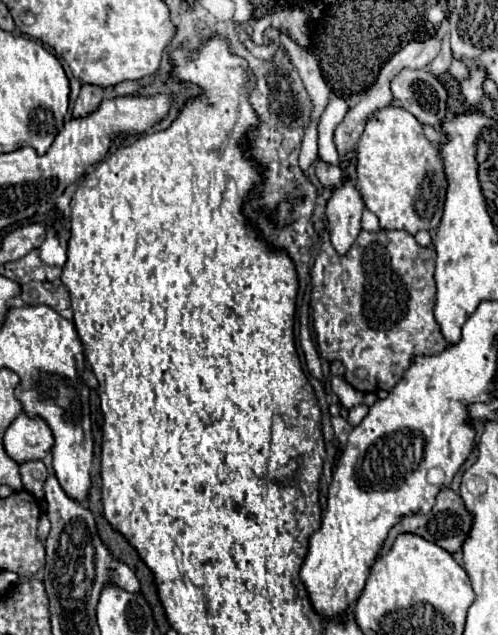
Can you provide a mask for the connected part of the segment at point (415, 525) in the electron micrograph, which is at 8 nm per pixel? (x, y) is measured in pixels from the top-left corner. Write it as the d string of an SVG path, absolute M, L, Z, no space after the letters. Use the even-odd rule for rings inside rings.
M442 488L440 494L436 496L434 508L432 508L428 514L412 514L412 516L406 516L406 518L402 518L402 520L390 530L390 534L388 534L386 542L384 542L384 548L382 548L382 552L380 552L380 556L388 552L388 548L392 546L392 542L396 540L396 536L402 534L402 532L418 534L418 536L422 536L422 538L426 538L426 540L438 544L440 548L448 550L450 554L456 554L458 550L462 550L462 544L466 542L466 536L470 536L472 524L474 524L474 514L462 504L460 494L454 492L454 490L450 490L450 488Z

